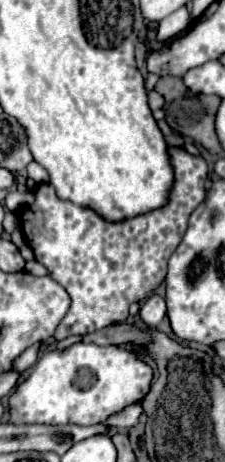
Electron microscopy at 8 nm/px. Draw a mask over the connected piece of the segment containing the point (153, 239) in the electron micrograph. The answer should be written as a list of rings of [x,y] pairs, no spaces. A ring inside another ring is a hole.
[[[169,148],[175,168],[175,186],[169,202],[153,212],[123,222],[107,222],[89,208],[79,208],[69,200],[57,198],[51,184],[39,184],[35,202],[23,208],[21,228],[25,240],[53,280],[71,296],[71,308],[55,330],[55,340],[85,336],[109,324],[125,322],[129,306],[145,300],[161,286],[167,274],[167,260],[179,246],[191,212],[205,200],[207,162],[183,148]]]

